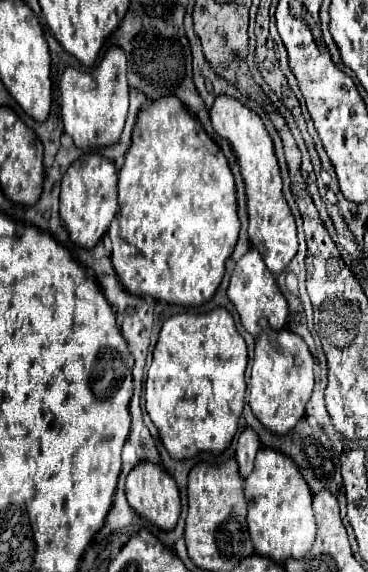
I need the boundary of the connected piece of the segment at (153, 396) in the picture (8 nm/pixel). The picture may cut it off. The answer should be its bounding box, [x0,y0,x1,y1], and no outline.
[145,307,247,459]

